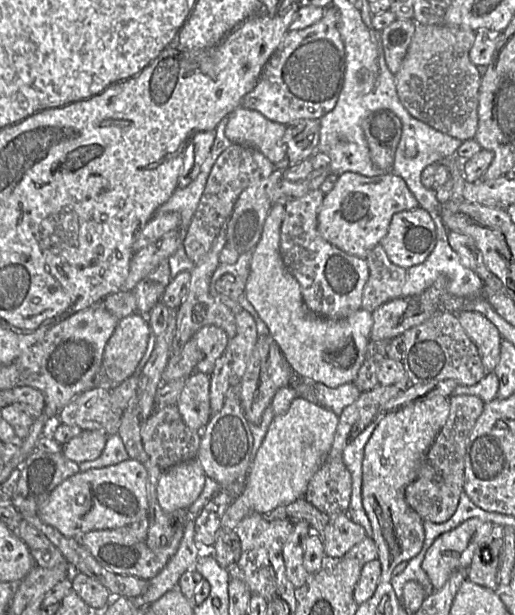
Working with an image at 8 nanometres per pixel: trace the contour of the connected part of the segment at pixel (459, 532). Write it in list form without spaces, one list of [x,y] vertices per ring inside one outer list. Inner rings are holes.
[[[472,518],[455,529],[440,535],[433,542],[423,559],[422,568],[426,572],[434,591],[441,590],[453,572],[470,567],[476,549],[490,536],[493,526],[490,522]]]

